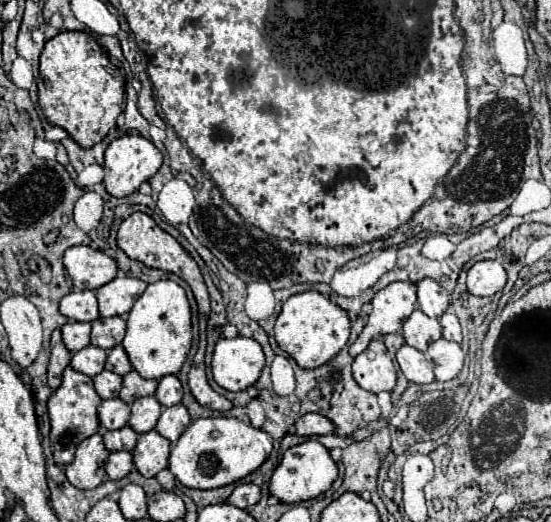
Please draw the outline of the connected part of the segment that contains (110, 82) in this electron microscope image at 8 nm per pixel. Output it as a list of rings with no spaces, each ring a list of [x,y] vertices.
[[[63,31],[45,43],[39,63],[39,105],[51,125],[63,127],[83,149],[97,145],[125,105],[125,79],[89,31]]]

